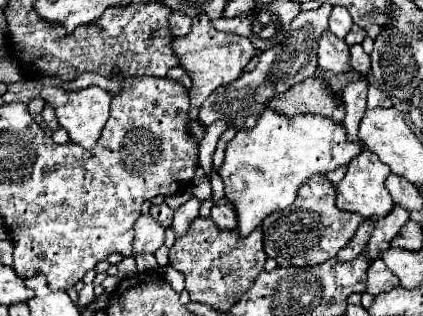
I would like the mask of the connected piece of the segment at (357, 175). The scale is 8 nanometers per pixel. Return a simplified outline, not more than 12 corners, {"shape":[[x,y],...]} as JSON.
{"shape":[[369,149],[349,163],[337,207],[375,219],[393,209],[391,169]]}

